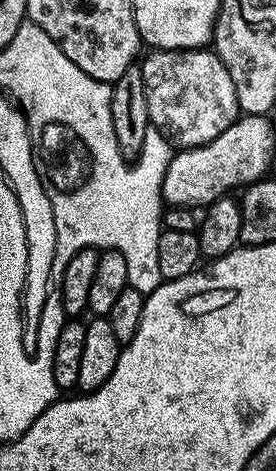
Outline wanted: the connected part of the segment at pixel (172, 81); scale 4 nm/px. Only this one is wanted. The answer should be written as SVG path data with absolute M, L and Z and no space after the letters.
M190 49L188 51L148 52L149 56L140 60L143 73L143 85L147 89L147 113L150 124L165 135L174 148L202 147L207 141L215 141L223 129L227 129L239 118L235 85L231 82L231 73L227 73L227 65L212 49Z

